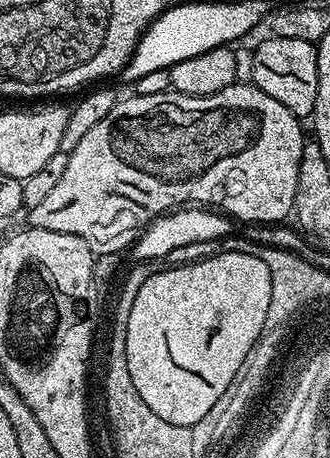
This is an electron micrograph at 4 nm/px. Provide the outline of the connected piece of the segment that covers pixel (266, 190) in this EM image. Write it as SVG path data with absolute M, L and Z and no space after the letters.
M236 82L205 97L182 95L174 89L152 95L134 93L128 95L128 99L120 98L115 107L109 109L109 113L105 113L105 117L101 117L101 121L97 121L97 125L93 125L93 129L89 129L89 133L85 133L85 137L81 137L81 141L77 141L77 145L67 156L65 173L62 175L61 181L57 181L57 185L46 195L45 201L41 201L41 205L32 207L26 212L28 219L26 222L30 226L37 229L53 229L57 233L69 233L73 237L81 237L81 241L88 243L92 251L103 255L122 252L122 247L130 248L140 232L152 220L172 209L182 208L184 205L206 205L208 208L218 209L236 220L238 220L237 218L244 219L247 223L279 223L286 215L290 216L294 212L297 169L301 165L305 136L303 136L303 127L299 124L302 123L300 116L285 109L285 105L281 105L281 101L273 101L273 97L269 97L269 93L265 93L260 87L251 83Z

